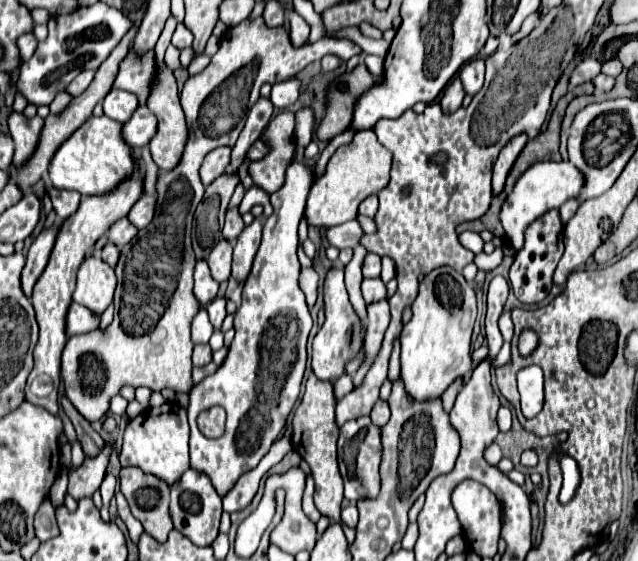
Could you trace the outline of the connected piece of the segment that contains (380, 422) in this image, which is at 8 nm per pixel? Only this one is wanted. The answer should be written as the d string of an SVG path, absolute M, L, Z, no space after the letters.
M378 401L374 407L372 407L372 413L370 413L372 421L378 425L378 427L384 427L390 419L390 411L388 411L388 401Z

